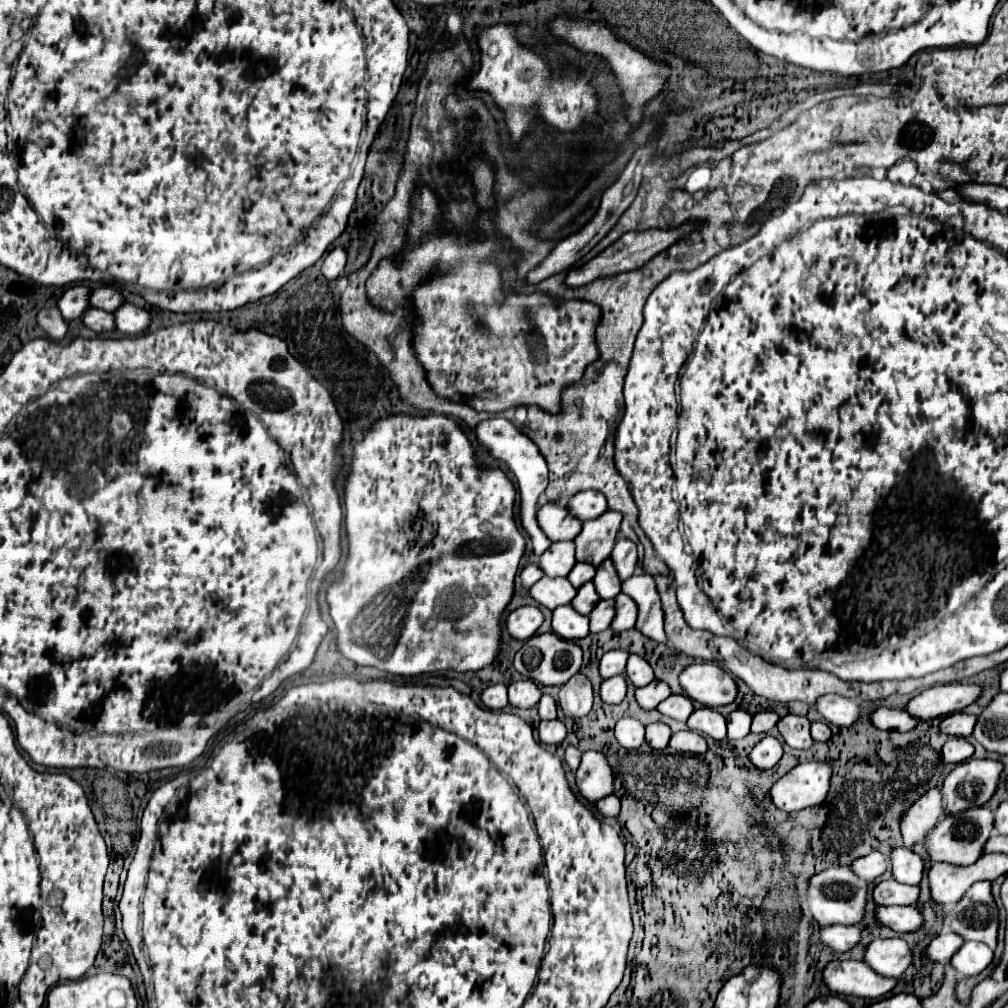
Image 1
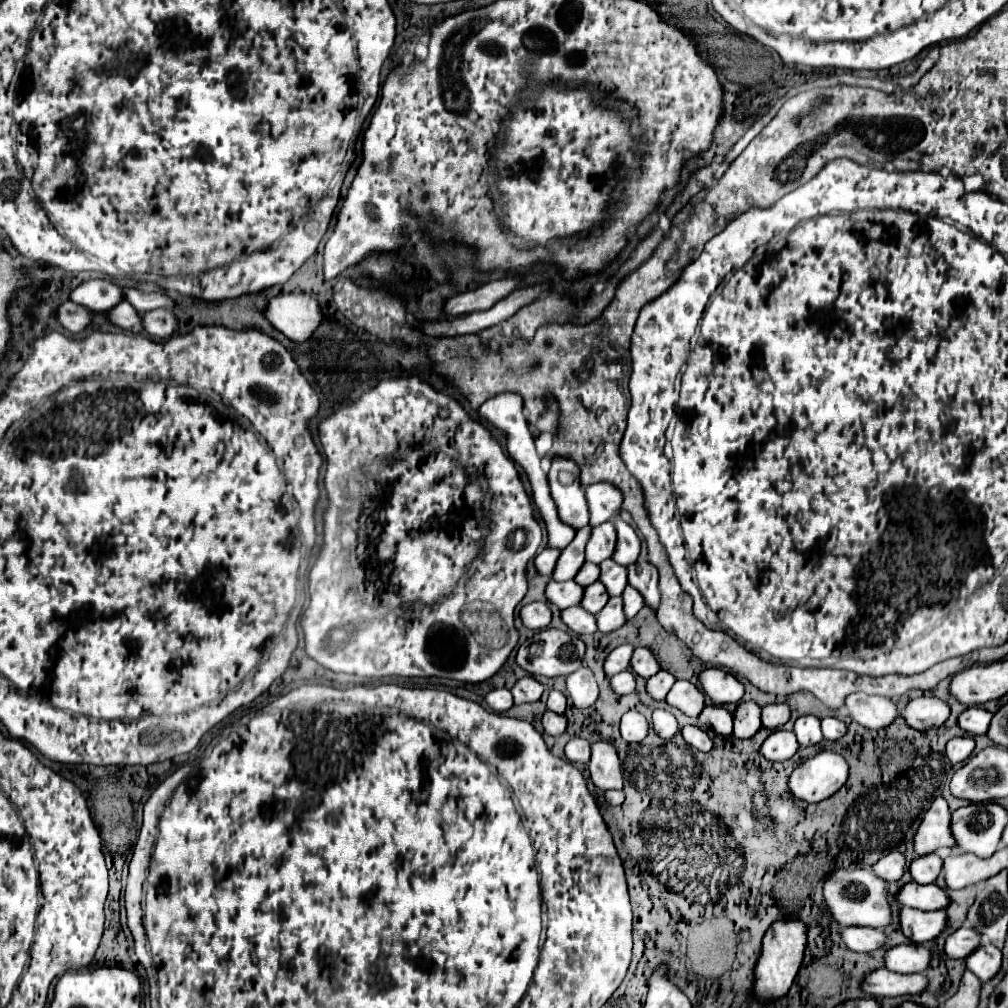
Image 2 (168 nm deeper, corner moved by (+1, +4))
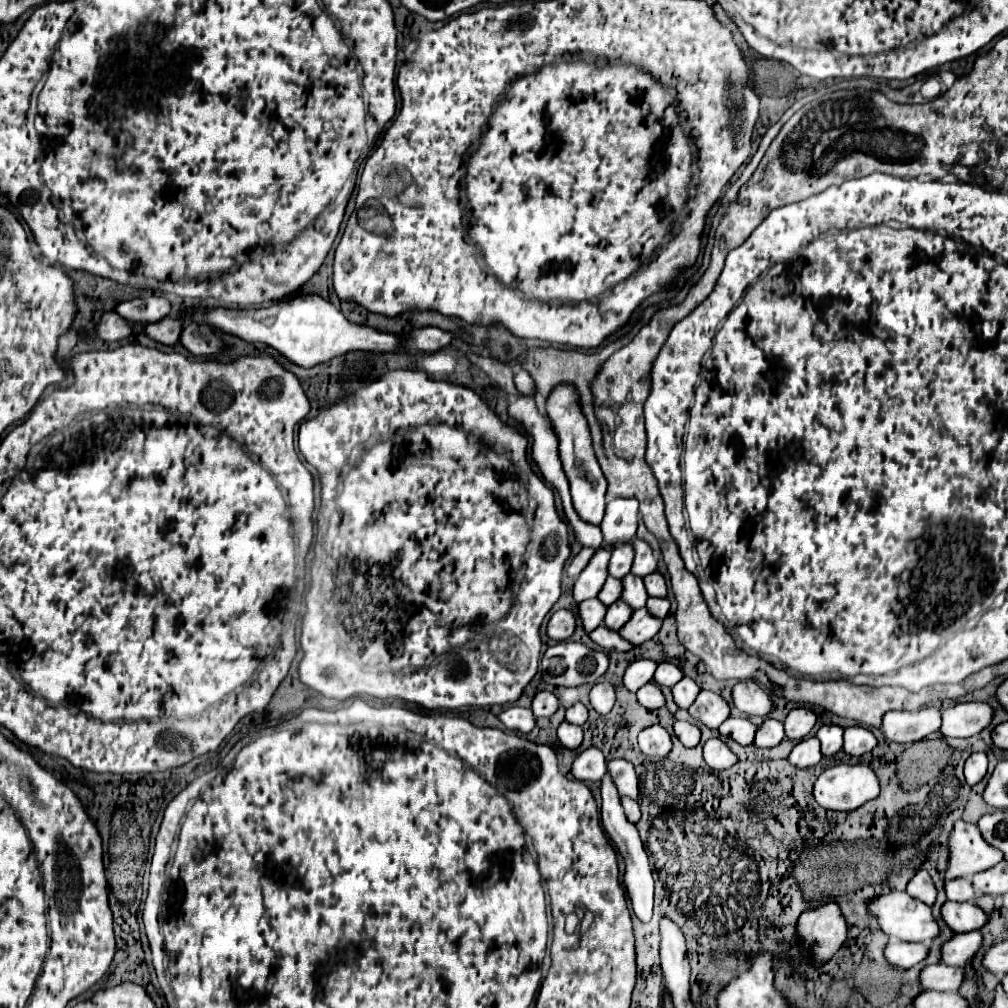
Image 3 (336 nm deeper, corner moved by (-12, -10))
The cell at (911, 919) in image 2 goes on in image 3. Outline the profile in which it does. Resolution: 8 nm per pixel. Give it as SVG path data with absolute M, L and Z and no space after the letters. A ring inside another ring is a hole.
M981 932L953 934L941 944L941 960L949 966L965 966L981 946Z

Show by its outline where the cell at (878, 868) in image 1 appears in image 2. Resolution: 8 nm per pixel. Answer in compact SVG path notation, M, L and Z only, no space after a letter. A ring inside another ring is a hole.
M890 852L890 854L882 856L874 864L872 870L888 882L898 882L904 876L904 870L906 870L906 856L902 852Z

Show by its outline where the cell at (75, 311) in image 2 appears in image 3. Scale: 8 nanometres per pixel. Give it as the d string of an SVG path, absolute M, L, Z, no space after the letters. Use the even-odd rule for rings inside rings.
M105 312L95 324L95 332L103 342L117 342L131 334L131 324L115 312Z

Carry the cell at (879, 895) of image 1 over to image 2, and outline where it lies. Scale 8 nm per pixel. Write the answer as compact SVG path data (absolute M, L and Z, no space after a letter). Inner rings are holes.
M906 884L896 896L902 906L918 910L944 910L950 904L950 896L938 884Z

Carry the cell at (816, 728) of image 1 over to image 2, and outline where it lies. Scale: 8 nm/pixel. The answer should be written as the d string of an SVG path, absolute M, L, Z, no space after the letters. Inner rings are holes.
M824 718L822 720L822 734L826 740L840 740L846 734L846 724L838 718Z

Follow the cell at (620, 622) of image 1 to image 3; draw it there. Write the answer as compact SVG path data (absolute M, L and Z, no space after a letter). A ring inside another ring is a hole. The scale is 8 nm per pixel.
M649 598L647 600L647 610L651 610L651 614L655 618L665 618L669 614L669 600L667 598Z

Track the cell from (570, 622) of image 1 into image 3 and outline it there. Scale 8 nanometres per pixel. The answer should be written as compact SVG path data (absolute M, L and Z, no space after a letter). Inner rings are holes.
M601 624L593 632L589 632L589 638L595 644L599 644L601 648L607 648L609 652L613 652L613 650L615 652L625 652L625 650L631 650L633 648L627 640L623 640L615 630L609 630L605 624Z

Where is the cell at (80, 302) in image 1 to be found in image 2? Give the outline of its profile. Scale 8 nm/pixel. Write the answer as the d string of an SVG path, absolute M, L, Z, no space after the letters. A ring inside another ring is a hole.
M90 280L78 286L70 294L70 300L90 306L94 312L110 312L120 302L124 302L124 292L110 280Z

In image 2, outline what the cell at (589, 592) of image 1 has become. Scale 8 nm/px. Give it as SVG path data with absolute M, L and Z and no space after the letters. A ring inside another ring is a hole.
M594 582L588 588L584 588L584 598L582 598L582 604L580 606L584 610L588 610L590 614L598 614L606 606L608 598L610 596L608 596L604 584L602 582Z

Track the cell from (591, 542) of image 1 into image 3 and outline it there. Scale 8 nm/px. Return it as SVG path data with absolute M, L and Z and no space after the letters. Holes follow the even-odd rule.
M619 544L613 548L611 552L611 560L609 560L609 576L613 578L623 578L633 564L633 546L631 544Z

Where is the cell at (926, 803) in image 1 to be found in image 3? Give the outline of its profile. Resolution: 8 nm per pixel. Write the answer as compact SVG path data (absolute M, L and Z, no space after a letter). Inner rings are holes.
M963 820L955 822L955 828L949 836L949 860L945 878L959 878L959 876L973 876L975 872L987 870L1003 860L1003 854L989 846L977 826L967 824Z

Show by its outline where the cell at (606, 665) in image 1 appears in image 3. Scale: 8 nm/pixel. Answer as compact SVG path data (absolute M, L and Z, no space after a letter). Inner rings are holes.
M635 660L629 664L627 672L623 674L623 686L629 690L629 692L637 692L643 684L651 682L653 680L653 672L657 668L657 662L653 660Z

